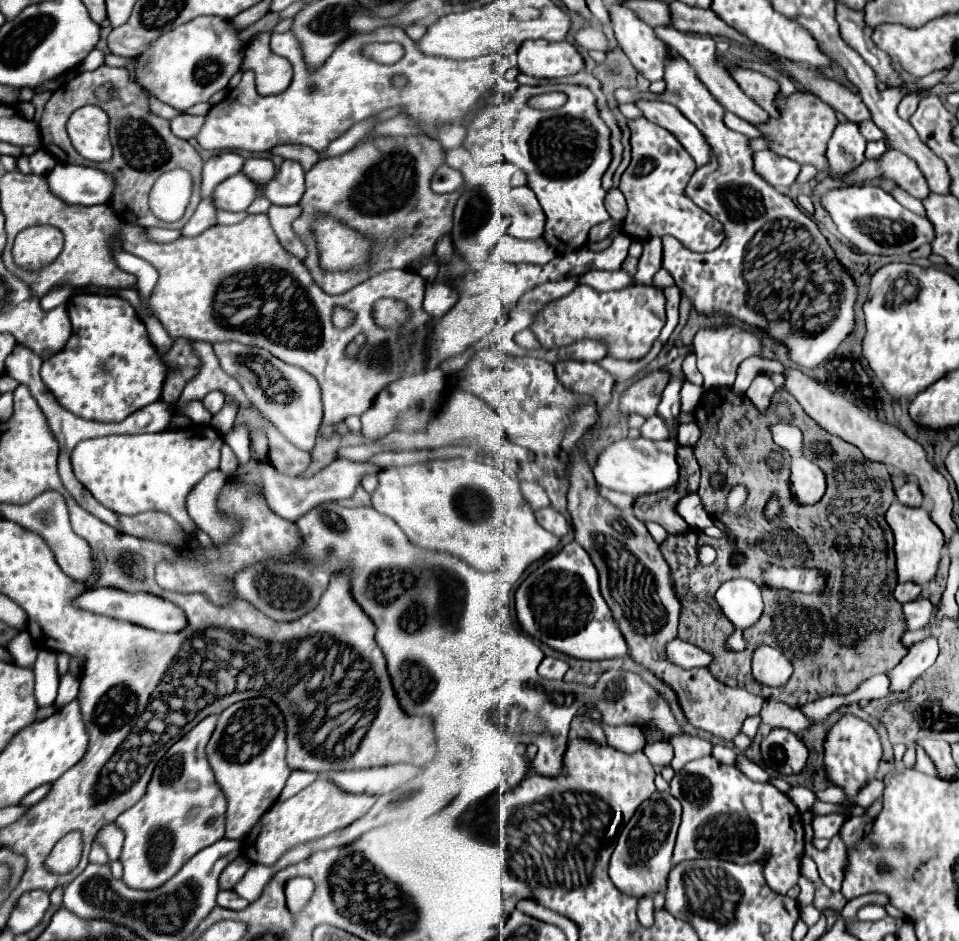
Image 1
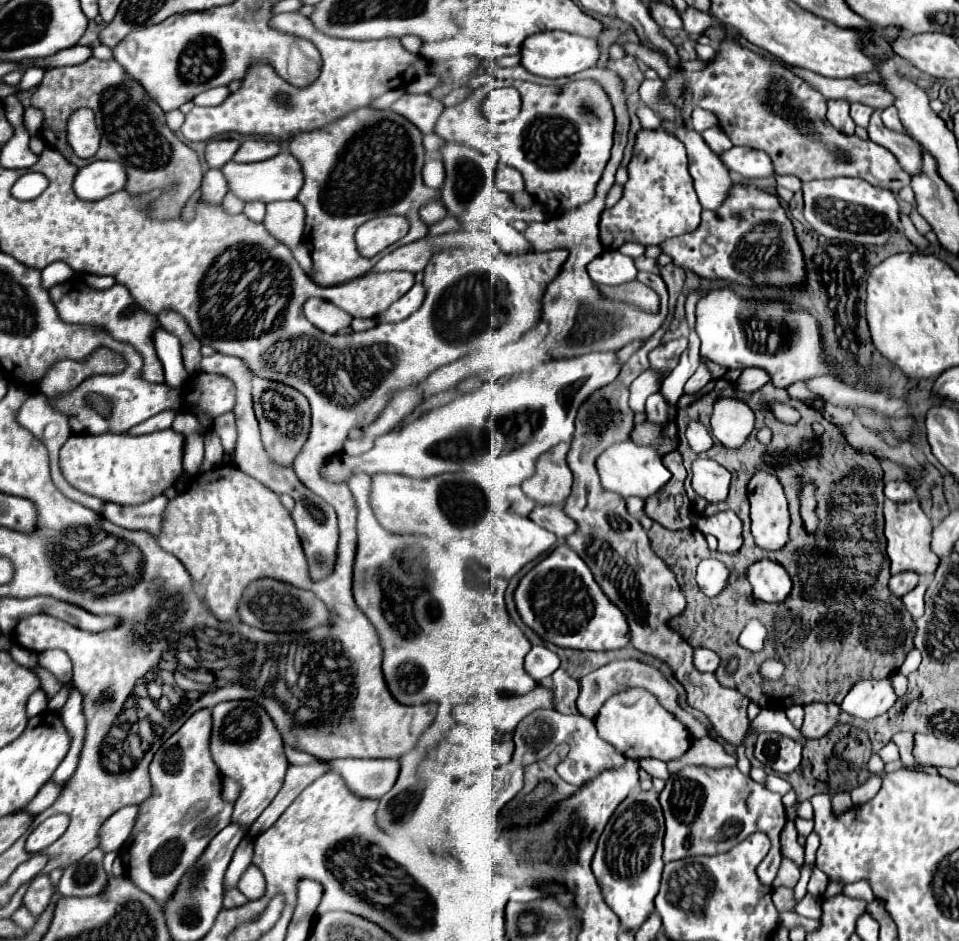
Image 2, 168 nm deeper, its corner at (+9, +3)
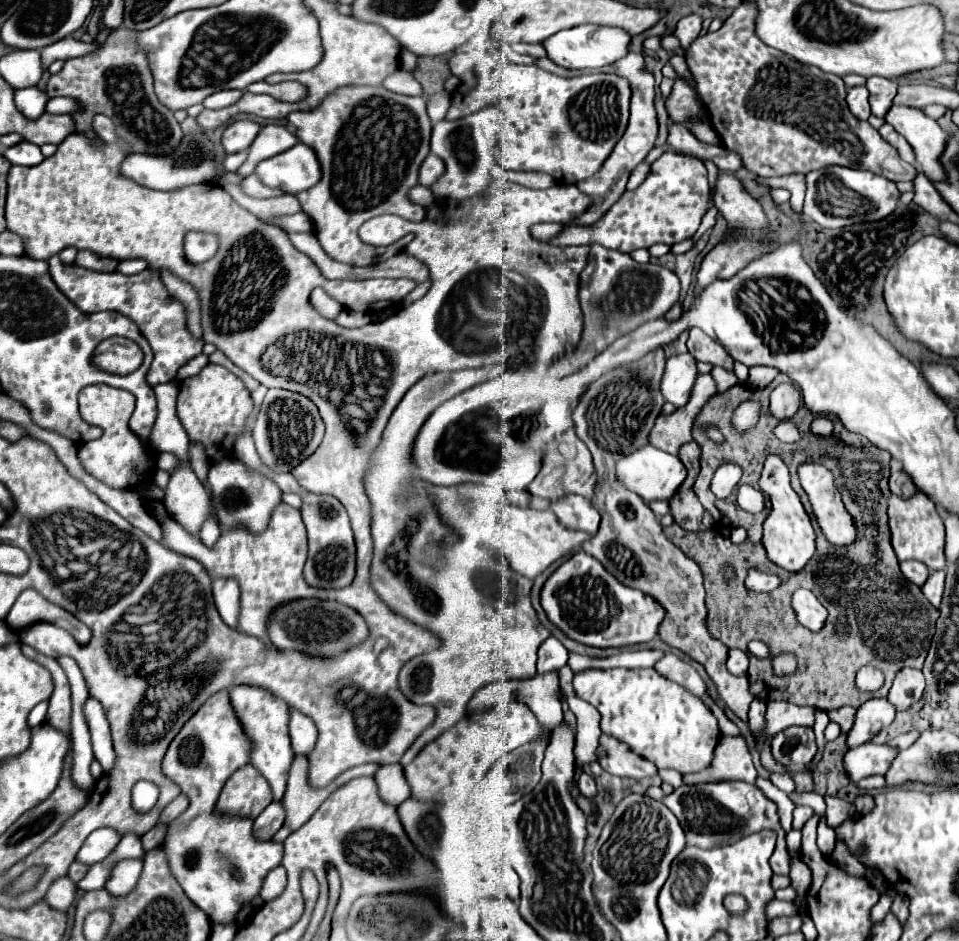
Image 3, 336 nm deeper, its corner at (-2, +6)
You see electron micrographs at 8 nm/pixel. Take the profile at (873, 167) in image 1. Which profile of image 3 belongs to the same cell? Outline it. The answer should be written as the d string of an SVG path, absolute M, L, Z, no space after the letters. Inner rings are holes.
M740 4L734 14L722 24L718 32L698 36L686 52L688 66L696 78L696 90L710 110L710 124L722 138L728 150L742 156L744 166L758 176L782 176L792 172L808 174L828 166L846 166L854 170L868 170L892 182L914 180L918 168L904 162L896 148L892 148L878 130L868 122L852 118L846 106L846 88L840 76L826 74L820 68L800 64L786 54L766 46L754 32L754 6Z

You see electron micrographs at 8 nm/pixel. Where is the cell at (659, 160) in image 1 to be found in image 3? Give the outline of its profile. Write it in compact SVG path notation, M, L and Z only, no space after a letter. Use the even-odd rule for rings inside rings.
M666 152L652 166L646 180L634 190L624 192L620 200L596 222L594 226L572 226L572 230L564 228L556 234L548 244L554 246L576 246L576 244L592 244L600 242L618 252L632 252L636 248L650 248L656 242L676 244L698 230L702 216L710 208L710 184L704 162L700 158L692 158L688 154Z

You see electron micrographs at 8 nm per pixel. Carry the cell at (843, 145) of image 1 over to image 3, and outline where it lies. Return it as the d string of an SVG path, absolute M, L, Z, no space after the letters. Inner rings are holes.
M866 86L848 88L846 102L848 102L850 112L852 112L858 120L868 120L868 116L870 116L870 106L868 106L868 90L866 90Z

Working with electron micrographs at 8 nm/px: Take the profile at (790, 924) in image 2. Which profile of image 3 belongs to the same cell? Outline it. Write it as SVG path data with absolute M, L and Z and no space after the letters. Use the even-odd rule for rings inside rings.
M772 900L772 906L768 906L768 920L776 916L796 916L796 914L798 914L798 906L794 902Z

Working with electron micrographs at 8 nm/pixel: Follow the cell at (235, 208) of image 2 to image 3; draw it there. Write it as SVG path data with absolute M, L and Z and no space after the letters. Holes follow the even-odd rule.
M252 174L252 176L246 176L246 178L242 180L240 188L244 190L244 194L248 194L248 196L252 196L252 198L272 198L272 196L284 194L282 190L268 190L268 186L262 186L254 174Z

